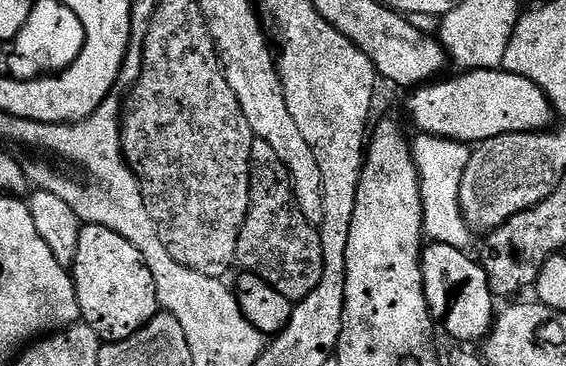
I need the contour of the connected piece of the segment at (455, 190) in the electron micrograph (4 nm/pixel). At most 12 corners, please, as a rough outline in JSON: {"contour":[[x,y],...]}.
{"contour":[[417,133],[424,232],[462,251],[474,231],[460,210],[472,150]]}

